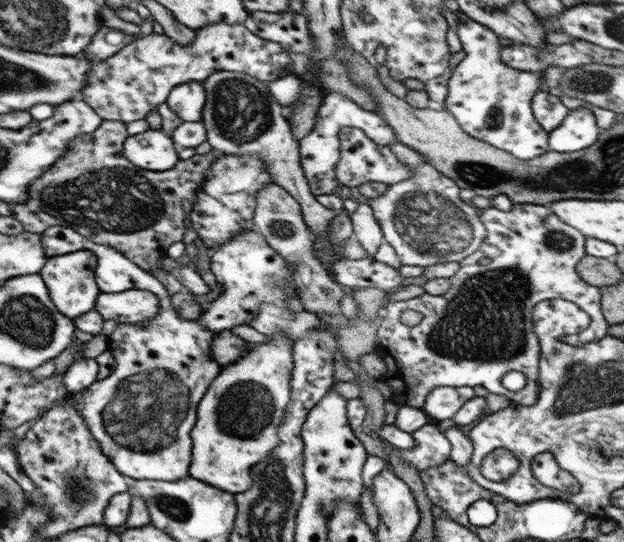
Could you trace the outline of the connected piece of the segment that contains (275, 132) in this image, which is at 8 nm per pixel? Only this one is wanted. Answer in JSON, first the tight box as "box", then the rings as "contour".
{"box":[200,71,336,241],"contour":[[[216,71],[211,73],[201,84],[204,88],[205,102],[201,111],[200,122],[204,126],[206,143],[211,147],[211,150],[222,154],[259,157],[263,161],[267,172],[271,175],[272,183],[279,185],[296,200],[301,211],[301,218],[311,235],[321,237],[323,241],[327,241],[327,225],[336,215],[336,212],[320,205],[314,198],[315,195],[312,195],[312,192],[309,190],[303,169],[299,164],[296,140],[293,138],[288,122],[283,116],[284,111],[281,105],[269,92],[267,82],[258,81],[245,73]]]}

